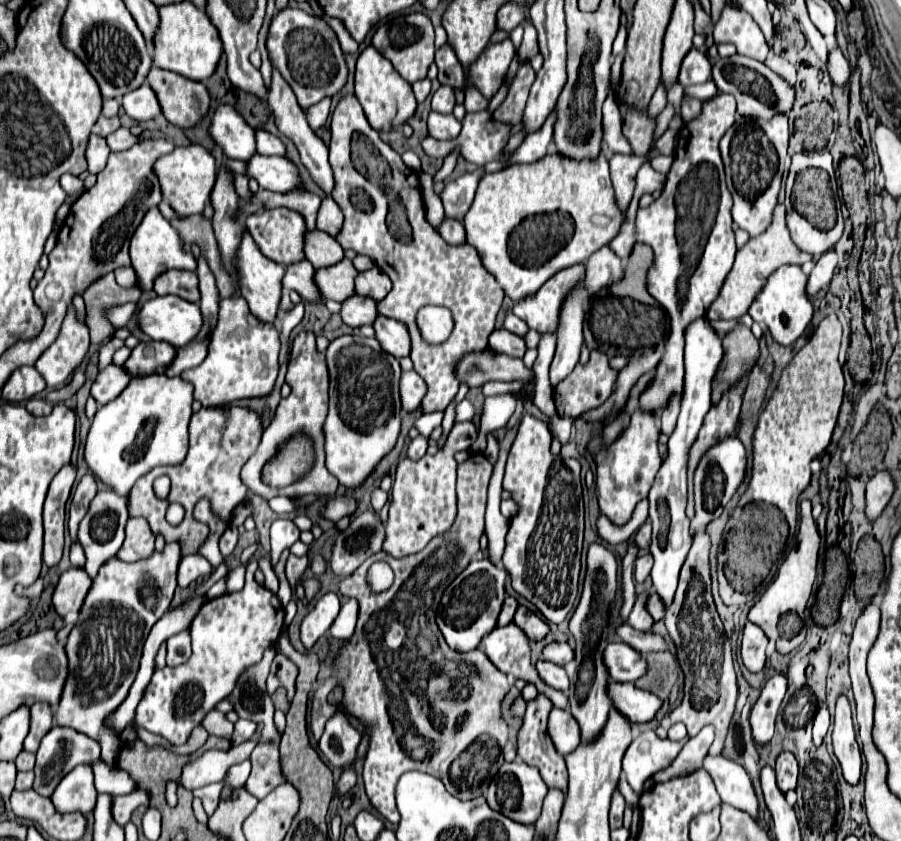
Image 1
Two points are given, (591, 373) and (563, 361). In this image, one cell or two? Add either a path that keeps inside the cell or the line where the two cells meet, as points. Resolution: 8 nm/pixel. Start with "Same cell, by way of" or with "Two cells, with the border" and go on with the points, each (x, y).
Two cells, with the border (553, 389), (557, 385), (559, 385), (561, 381), (564, 381), (573, 372), (573, 369), (575, 369), (575, 367), (578, 364), (580, 364)

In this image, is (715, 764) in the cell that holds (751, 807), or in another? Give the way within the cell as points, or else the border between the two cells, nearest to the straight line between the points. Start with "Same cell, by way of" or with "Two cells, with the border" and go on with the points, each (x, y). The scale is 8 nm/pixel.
Same cell, by way of (738, 781)

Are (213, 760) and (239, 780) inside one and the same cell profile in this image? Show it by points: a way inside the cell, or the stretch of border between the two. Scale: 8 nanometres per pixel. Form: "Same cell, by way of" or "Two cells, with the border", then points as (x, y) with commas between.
Two cells, with the border (225, 780), (228, 770), (234, 764), (239, 764), (249, 759)

